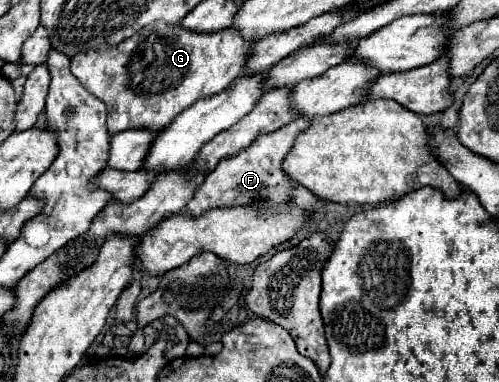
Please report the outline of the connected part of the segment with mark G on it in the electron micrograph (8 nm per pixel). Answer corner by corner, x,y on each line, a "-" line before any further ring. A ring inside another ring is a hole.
152,23
138,35
132,35
118,47
104,47
98,51
80,53
72,59
72,75
94,95
100,99
108,109
108,133
116,135
120,131
128,129
148,129
152,133
166,127
180,111
188,109
192,103
200,99
208,99
212,95
218,95
224,91
242,71
242,65
246,57
250,55
250,45
234,31
224,29
218,33
190,33
176,25
166,23

